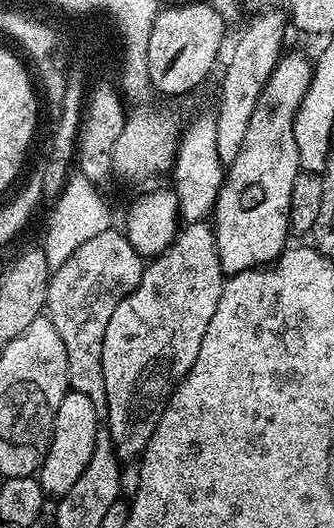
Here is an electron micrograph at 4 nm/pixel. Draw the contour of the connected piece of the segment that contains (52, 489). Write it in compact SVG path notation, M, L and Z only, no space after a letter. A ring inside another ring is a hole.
M69 390L64 394L61 404L58 404L58 411L55 412L47 456L44 457L38 471L40 486L45 495L59 498L74 486L75 481L85 471L100 433L98 414L100 414L99 407L96 407L84 393Z

